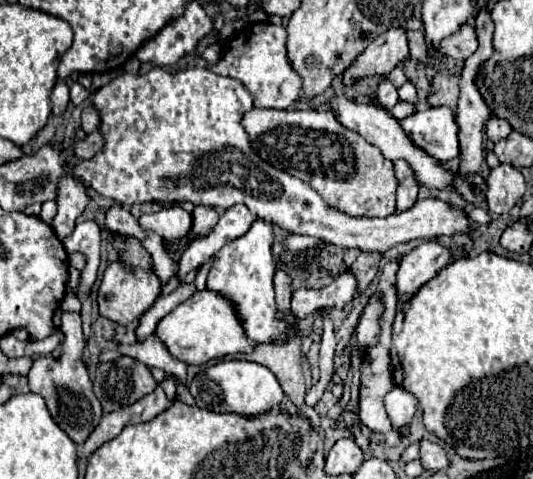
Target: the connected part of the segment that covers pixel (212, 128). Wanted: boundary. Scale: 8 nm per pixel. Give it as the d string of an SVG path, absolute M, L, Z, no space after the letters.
M133 58L125 64L121 76L117 76L91 96L91 104L97 108L101 120L99 132L103 134L103 148L93 158L73 164L73 174L81 182L85 182L85 186L93 188L105 198L115 200L121 206L143 202L171 206L185 200L195 206L231 208L233 204L241 202L255 216L261 216L287 232L317 236L335 246L359 248L363 252L379 254L415 238L429 240L441 234L457 234L469 230L467 214L437 198L419 200L413 208L387 218L351 218L329 208L323 198L313 188L309 188L309 184L273 168L271 164L261 160L257 152L253 152L249 134L241 124L241 116L245 116L245 112L253 108L251 94L239 80L223 78L209 68L191 68L177 74L169 74L163 68L153 68L147 74L139 74L139 60Z

